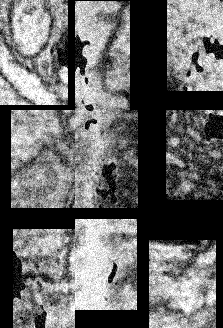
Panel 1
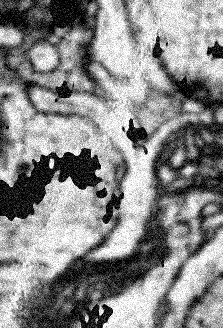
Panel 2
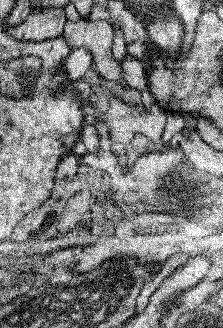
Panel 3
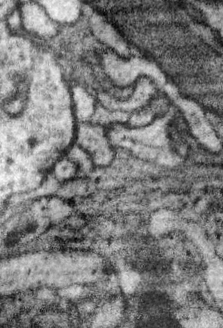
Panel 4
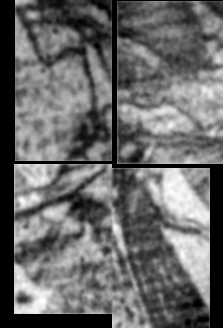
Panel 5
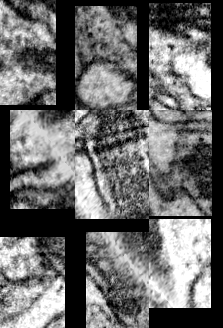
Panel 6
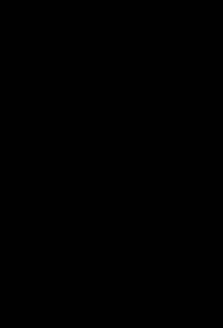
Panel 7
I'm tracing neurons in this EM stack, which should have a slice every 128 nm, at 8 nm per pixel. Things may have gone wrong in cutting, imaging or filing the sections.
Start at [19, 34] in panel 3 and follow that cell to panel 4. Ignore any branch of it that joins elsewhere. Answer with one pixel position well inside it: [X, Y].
[35, 21]

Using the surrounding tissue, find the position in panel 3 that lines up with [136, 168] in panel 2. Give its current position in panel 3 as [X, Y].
[117, 183]

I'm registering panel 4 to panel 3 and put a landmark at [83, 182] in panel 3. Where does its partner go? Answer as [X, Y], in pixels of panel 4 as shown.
[64, 199]

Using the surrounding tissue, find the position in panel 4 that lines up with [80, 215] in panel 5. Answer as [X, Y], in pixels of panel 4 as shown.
[40, 225]

